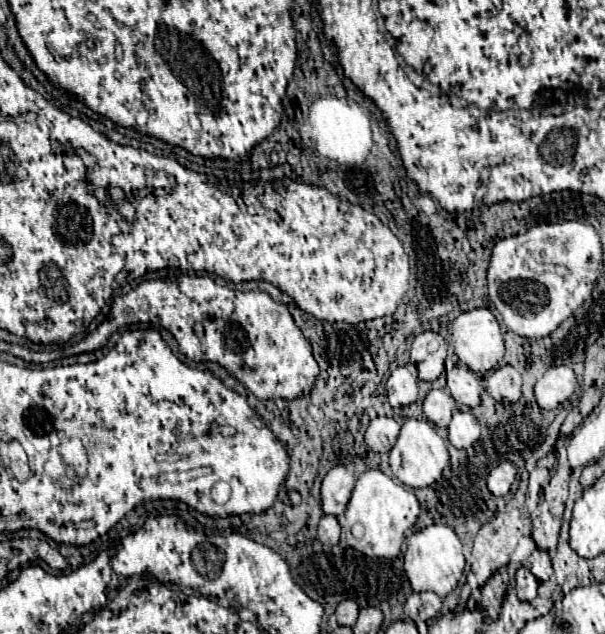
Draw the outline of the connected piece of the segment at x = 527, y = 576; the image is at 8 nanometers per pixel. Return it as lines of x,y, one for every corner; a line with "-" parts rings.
525,567
517,571
517,597
521,601
533,601
537,595
537,585
539,581
533,577
533,573

